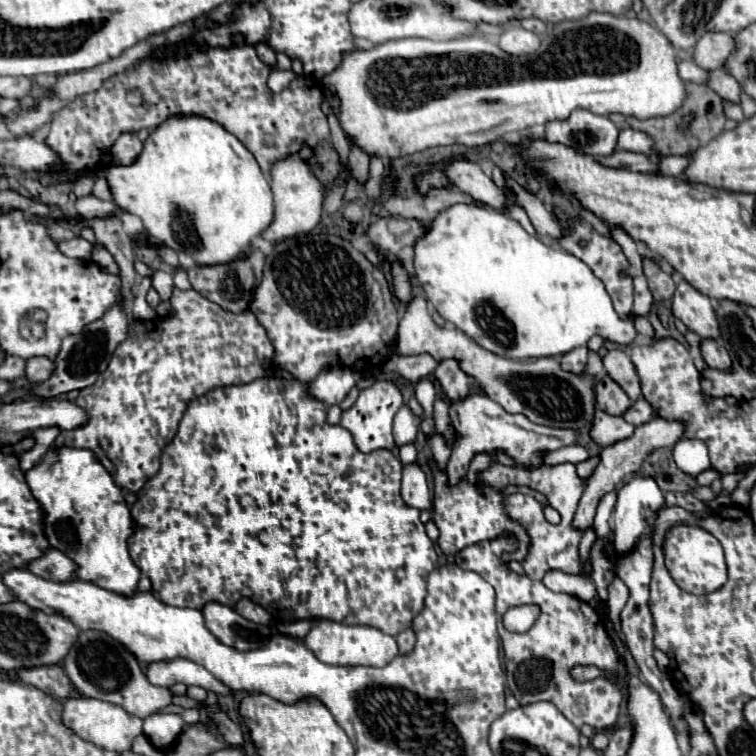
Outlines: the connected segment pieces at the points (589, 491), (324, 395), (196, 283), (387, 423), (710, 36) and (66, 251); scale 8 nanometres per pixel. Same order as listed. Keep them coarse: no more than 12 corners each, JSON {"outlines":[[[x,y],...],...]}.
{"outlines":[[[663,417],[605,447],[573,529],[587,531],[597,501],[637,473],[651,449],[673,447],[685,425]],[[333,367],[321,371],[307,395],[341,405],[361,379],[355,369]],[[265,255],[193,267],[193,289],[229,313],[249,311]],[[377,379],[341,413],[357,449],[393,449],[403,397]],[[705,33],[693,47],[693,63],[721,69],[735,41],[729,33]],[[69,239],[57,245],[67,257],[91,259],[91,243]]]}

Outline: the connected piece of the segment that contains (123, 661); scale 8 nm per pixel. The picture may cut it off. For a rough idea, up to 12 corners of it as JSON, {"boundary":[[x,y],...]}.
{"boundary":[[81,631],[63,669],[85,697],[141,719],[171,705],[129,649]]}

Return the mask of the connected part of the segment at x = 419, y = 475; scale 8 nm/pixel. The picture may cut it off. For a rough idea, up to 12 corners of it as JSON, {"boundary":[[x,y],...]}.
{"boundary":[[417,463],[403,467],[401,497],[431,509],[427,477]]}

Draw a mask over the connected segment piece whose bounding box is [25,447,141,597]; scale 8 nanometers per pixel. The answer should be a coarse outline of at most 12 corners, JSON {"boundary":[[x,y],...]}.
{"boundary":[[49,451],[25,477],[75,577],[133,597],[133,521],[93,453]]}

